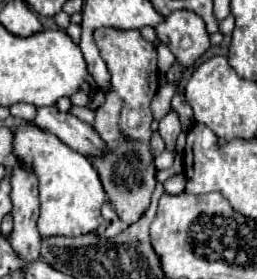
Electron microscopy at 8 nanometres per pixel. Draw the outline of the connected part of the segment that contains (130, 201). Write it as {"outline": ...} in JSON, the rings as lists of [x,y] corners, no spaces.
{"outline":[[[99,27],[93,31],[95,37],[95,45],[101,51],[101,57],[105,59],[109,73],[111,73],[111,91],[107,91],[107,101],[95,111],[95,123],[93,127],[97,129],[97,133],[103,137],[103,141],[107,143],[109,151],[103,159],[93,159],[93,165],[99,171],[101,183],[107,191],[107,199],[111,201],[113,209],[117,211],[117,215],[125,221],[125,223],[135,223],[139,221],[139,217],[147,211],[149,207],[149,199],[151,193],[155,189],[155,165],[153,165],[153,155],[149,149],[149,139],[151,139],[151,111],[149,111],[149,103],[151,97],[157,93],[159,89],[159,73],[157,73],[157,47],[151,41],[145,41],[141,37],[139,31],[121,31],[121,29],[113,29],[113,27]]]}

